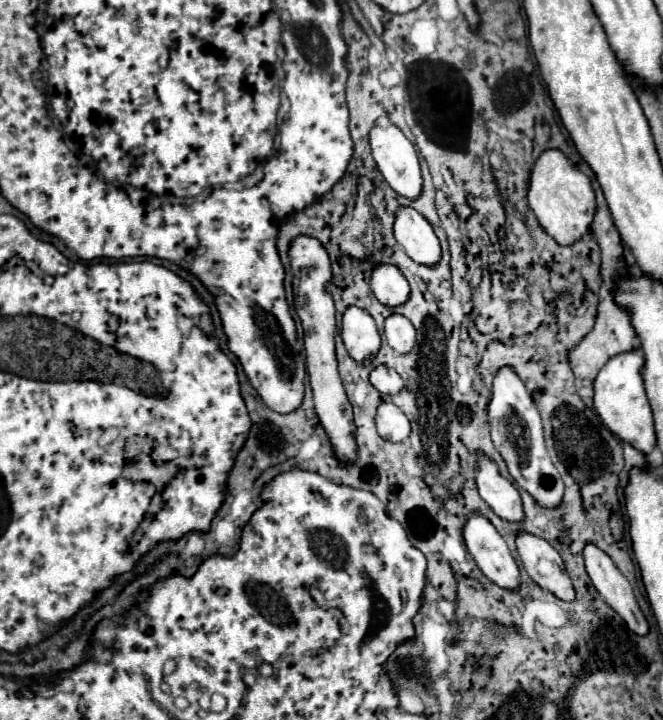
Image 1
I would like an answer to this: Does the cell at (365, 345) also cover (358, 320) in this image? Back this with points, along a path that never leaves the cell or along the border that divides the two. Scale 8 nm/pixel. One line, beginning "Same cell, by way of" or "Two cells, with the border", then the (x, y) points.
Same cell, by way of (365, 333)

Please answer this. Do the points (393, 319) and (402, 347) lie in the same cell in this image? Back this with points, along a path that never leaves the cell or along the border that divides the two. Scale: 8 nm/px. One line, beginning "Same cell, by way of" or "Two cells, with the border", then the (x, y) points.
Same cell, by way of (392, 333)

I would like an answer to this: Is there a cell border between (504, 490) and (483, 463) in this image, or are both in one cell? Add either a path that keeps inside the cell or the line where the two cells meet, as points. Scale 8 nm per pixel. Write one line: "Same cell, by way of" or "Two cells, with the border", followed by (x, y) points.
Same cell, by way of (489, 479)

